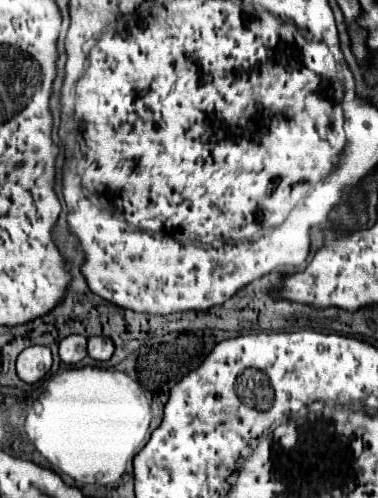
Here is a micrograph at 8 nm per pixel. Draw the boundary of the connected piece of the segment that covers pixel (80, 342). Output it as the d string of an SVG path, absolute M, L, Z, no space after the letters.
M68 336L60 342L60 358L66 364L80 364L86 358L86 338Z

